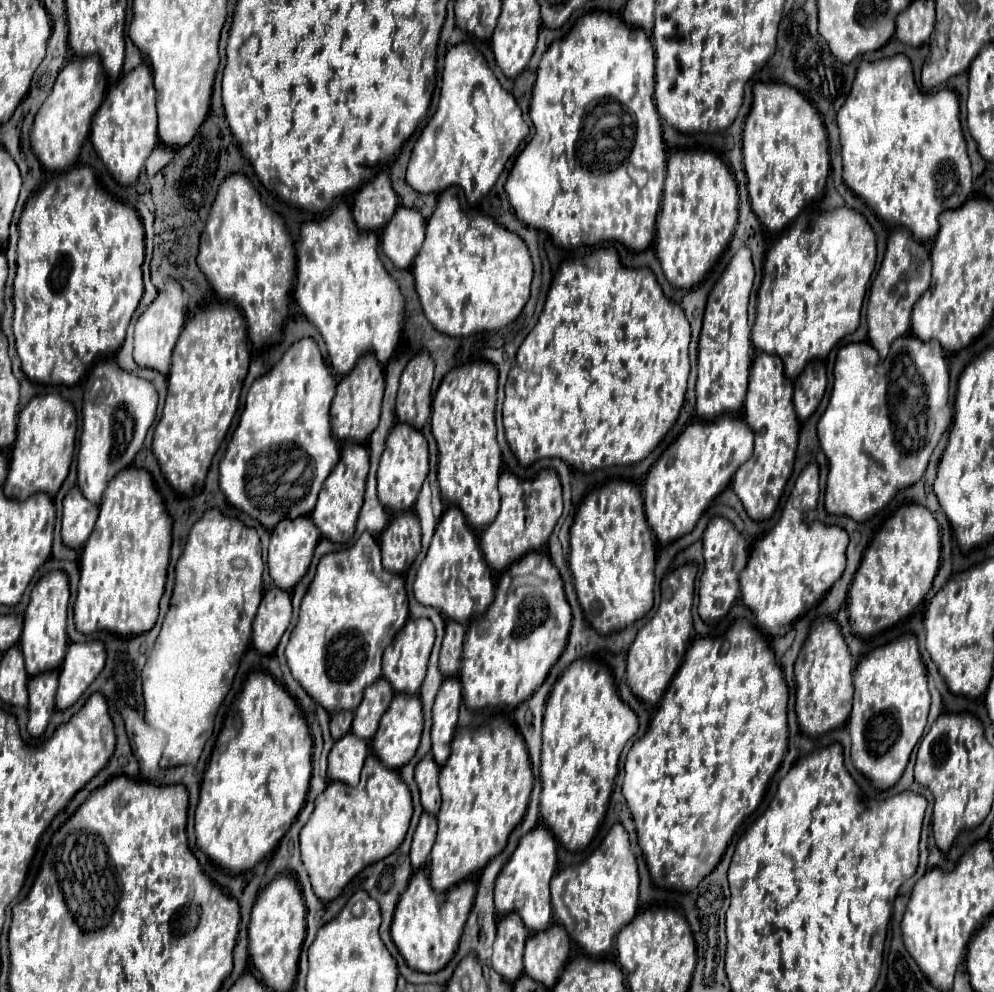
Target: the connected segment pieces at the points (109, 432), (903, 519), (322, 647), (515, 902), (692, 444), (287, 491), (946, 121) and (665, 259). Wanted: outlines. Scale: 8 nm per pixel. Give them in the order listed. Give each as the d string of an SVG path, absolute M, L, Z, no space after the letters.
M114 360L98 362L86 376L84 408L82 408L82 436L78 450L78 486L82 494L100 504L102 494L116 472L128 468L142 448L148 428L154 422L158 406L156 388L132 372L122 370Z
M902 504L876 532L848 592L848 614L856 636L866 638L914 612L928 594L940 566L940 526L920 504Z
M364 532L354 546L330 552L320 558L316 576L310 582L308 592L304 594L300 604L298 624L292 630L290 642L286 646L288 668L294 680L298 680L300 686L330 714L356 710L362 700L364 688L382 676L382 652L390 646L390 640L394 640L396 632L402 628L402 624L406 624L406 620L408 600L404 578L384 570L376 538L370 532Z
M538 824L526 836L520 838L514 854L498 874L494 888L494 904L498 916L504 916L506 912L516 912L520 914L522 922L530 932L540 932L542 928L548 928L552 922L548 884L554 872L556 872L556 838L546 826Z
M724 414L714 422L694 422L662 452L650 468L644 484L646 520L660 544L670 544L690 534L710 504L732 480L734 472L750 458L754 432L738 418Z
M302 338L294 342L284 352L284 356L272 366L270 372L254 380L252 388L248 390L240 422L218 464L220 490L234 508L256 518L268 530L272 530L274 524L278 524L278 520L286 516L304 516L312 512L316 496L326 476L340 460L338 442L332 436L328 418L334 392L336 392L336 378L332 370L326 366L320 348L312 338Z
M896 54L878 62L862 60L854 88L850 90L846 104L838 110L836 124L840 130L844 182L884 222L906 226L916 240L928 242L938 232L940 212L946 208L958 208L968 200L972 192L972 170L960 124L958 94L950 88L922 94L914 82L912 64L906 54Z
M676 150L668 158L662 206L656 224L656 252L674 288L694 288L726 250L738 220L738 192L730 166L714 152Z

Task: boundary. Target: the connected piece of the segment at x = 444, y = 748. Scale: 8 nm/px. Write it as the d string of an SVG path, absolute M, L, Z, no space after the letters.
M446 678L434 700L432 722L432 754L442 766L450 756L450 742L456 730L458 708L462 702L462 686L458 678Z

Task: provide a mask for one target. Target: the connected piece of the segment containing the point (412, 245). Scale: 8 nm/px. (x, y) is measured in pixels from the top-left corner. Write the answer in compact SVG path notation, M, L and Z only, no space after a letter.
M400 206L384 228L382 252L396 268L410 268L424 242L424 218L412 208Z

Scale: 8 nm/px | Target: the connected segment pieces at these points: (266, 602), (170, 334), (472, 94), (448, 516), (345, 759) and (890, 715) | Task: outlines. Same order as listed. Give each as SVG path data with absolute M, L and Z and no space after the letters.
M268 588L258 606L254 624L252 624L252 646L260 654L270 654L278 646L282 634L290 626L292 604L290 592L280 588Z
M170 278L170 280L166 280L164 290L158 294L158 298L142 312L142 316L136 322L136 330L134 330L134 360L136 360L136 364L154 368L162 374L168 374L172 350L182 332L184 322L186 322L184 290L178 280Z
M462 42L452 46L444 58L444 72L442 72L442 90L440 90L440 104L432 120L422 130L406 172L406 182L418 192L442 192L448 186L462 186L468 198L468 204L476 204L484 194L492 190L498 176L504 170L508 158L516 152L522 140L530 134L528 124L522 120L522 112L510 92L506 92L494 72L488 68L484 56L470 44Z
M448 506L436 526L426 558L422 560L414 580L414 596L420 604L432 606L460 624L468 624L474 616L486 612L490 600L494 600L492 570L482 560L476 536L458 506Z
M348 732L342 740L336 740L328 754L328 778L356 786L360 780L366 752L368 742L358 740L352 732Z
M904 634L860 658L854 670L854 688L854 708L848 720L852 762L856 770L870 778L878 790L886 790L902 776L912 748L924 732L930 710L928 678L916 636Z

